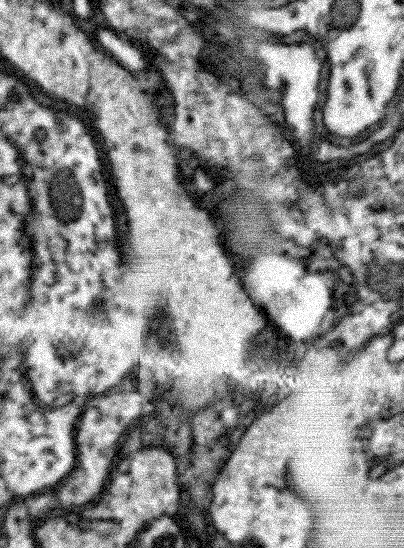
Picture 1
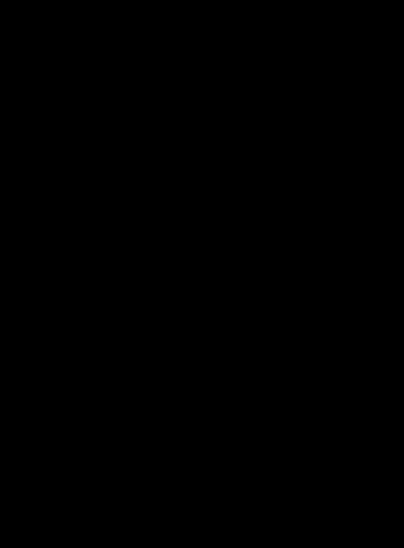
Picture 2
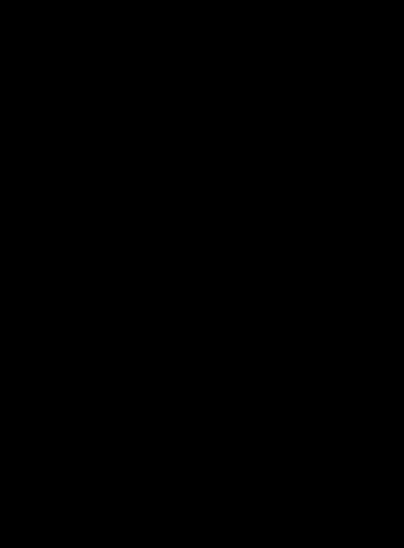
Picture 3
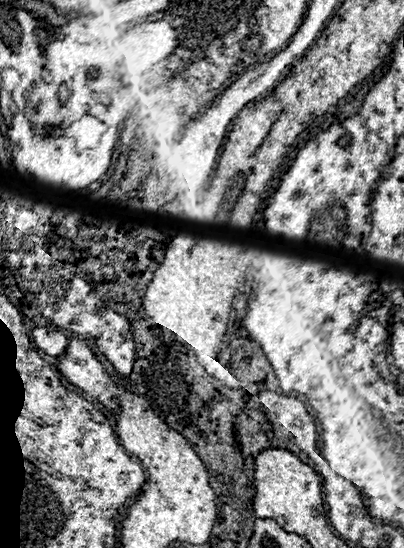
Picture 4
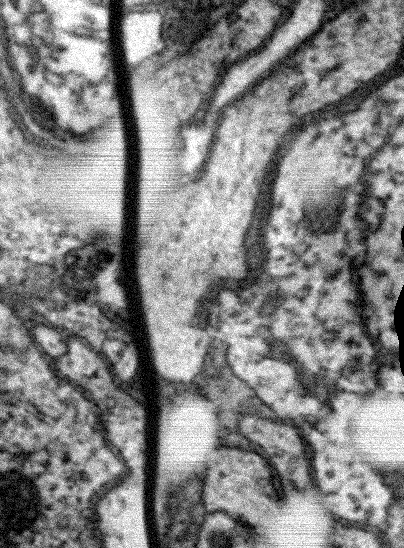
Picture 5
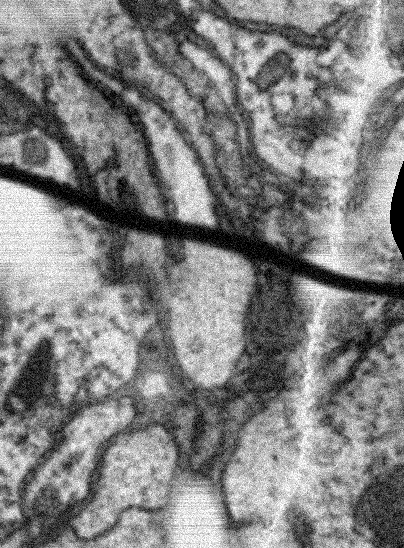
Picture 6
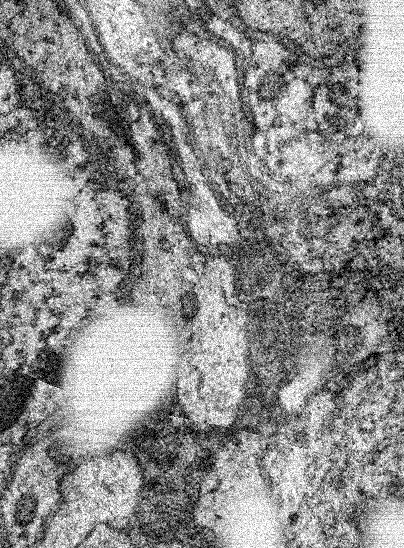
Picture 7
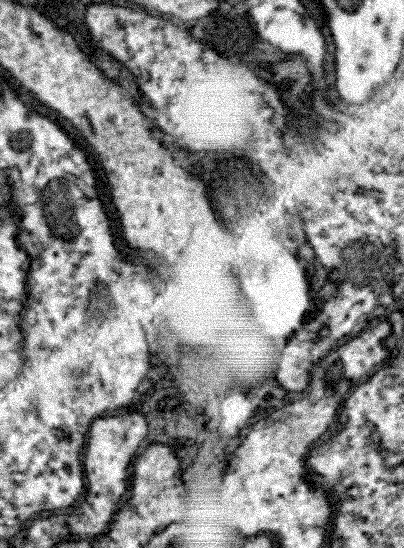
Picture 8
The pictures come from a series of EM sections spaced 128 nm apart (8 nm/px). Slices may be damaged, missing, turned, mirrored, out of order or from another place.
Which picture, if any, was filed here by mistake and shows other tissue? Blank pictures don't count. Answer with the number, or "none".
none

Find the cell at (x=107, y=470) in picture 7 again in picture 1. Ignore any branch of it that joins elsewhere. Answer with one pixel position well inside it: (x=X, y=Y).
(x=147, y=488)

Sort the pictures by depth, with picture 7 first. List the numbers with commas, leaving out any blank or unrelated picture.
7, 6, 4, 5, 1, 8

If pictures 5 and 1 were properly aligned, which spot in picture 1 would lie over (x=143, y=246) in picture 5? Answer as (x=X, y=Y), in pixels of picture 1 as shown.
(x=229, y=266)

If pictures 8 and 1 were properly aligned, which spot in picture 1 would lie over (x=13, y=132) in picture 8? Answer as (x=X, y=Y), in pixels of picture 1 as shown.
(x=30, y=127)

